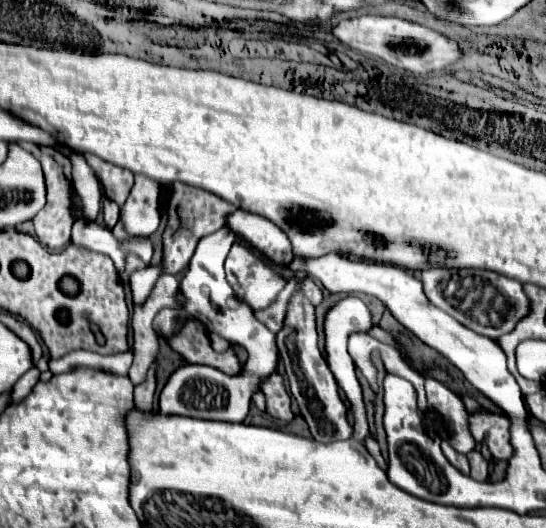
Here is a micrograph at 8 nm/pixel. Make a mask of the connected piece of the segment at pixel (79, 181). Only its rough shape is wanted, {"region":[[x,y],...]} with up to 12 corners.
{"region":[[71,156],[73,188],[83,204],[83,216],[95,220],[101,186],[97,176],[87,180],[87,162]]}

